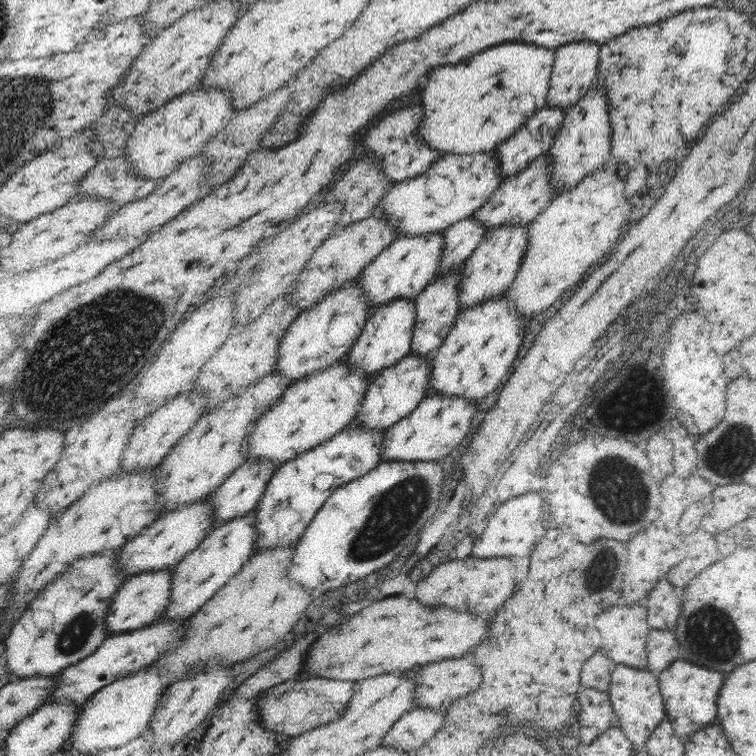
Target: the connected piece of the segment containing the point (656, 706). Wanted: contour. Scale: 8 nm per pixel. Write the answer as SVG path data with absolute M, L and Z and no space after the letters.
M618 664L612 670L608 695L614 712L620 720L618 729L632 742L633 747L644 747L649 739L648 736L666 718L665 704L659 681L650 672Z

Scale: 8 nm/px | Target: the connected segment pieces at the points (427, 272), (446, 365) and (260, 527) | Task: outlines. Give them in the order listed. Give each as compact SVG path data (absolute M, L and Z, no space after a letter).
M442 231L394 239L360 274L358 280L372 306L402 298L416 299L436 278L445 247Z
M502 294L500 297L493 297L484 303L462 310L440 348L431 355L433 371L431 372L431 392L429 394L439 392L450 396L463 396L487 404L499 392L502 382L512 372L520 346L524 344L524 320L522 320L522 316L518 316L516 310L512 310L508 306L508 300L510 300L508 296Z
M352 424L318 448L307 450L296 458L285 461L272 475L257 504L257 548L264 550L278 544L296 543L312 522L314 514L338 488L338 482L340 486L344 486L350 480L362 478L382 462L387 435L388 428L366 428L361 424Z

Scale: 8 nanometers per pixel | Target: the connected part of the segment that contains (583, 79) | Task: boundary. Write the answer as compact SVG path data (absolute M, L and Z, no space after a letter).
M574 42L566 44L554 50L556 62L551 70L550 92L547 94L547 104L558 108L569 108L584 94L595 86L595 78L598 72L598 46L594 42Z

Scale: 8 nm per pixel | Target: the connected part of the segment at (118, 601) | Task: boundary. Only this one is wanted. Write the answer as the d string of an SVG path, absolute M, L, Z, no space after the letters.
M162 569L132 575L123 582L111 600L106 617L107 630L112 634L134 631L160 620L171 604L172 570Z

